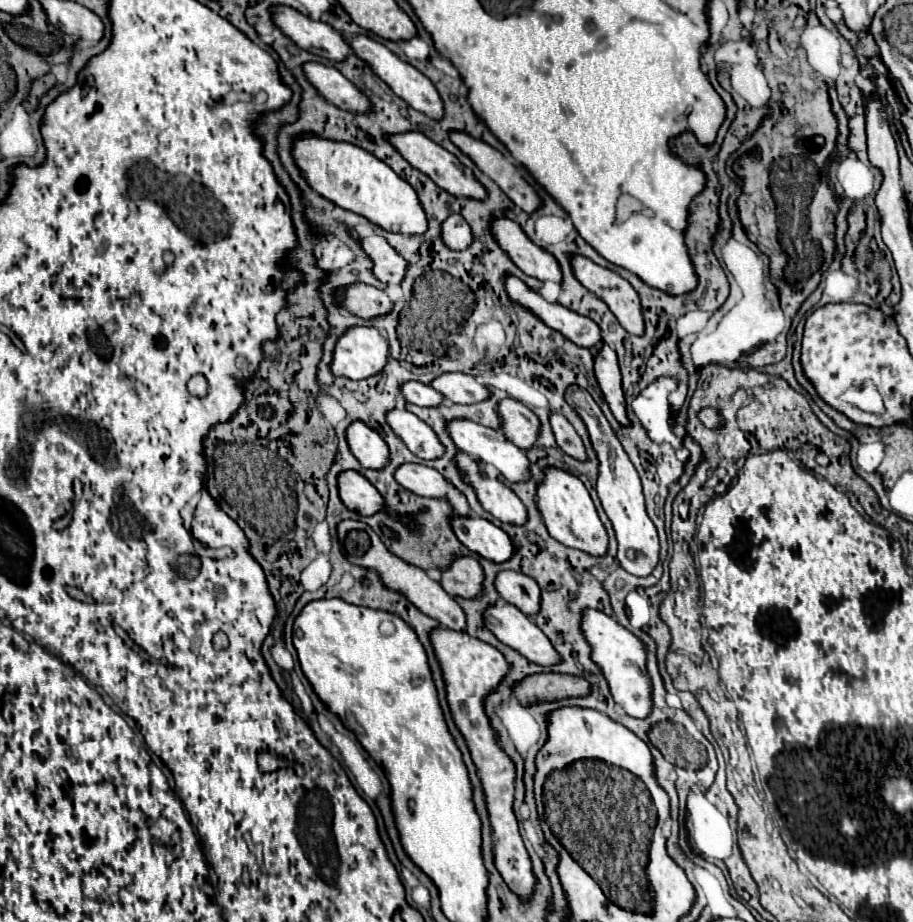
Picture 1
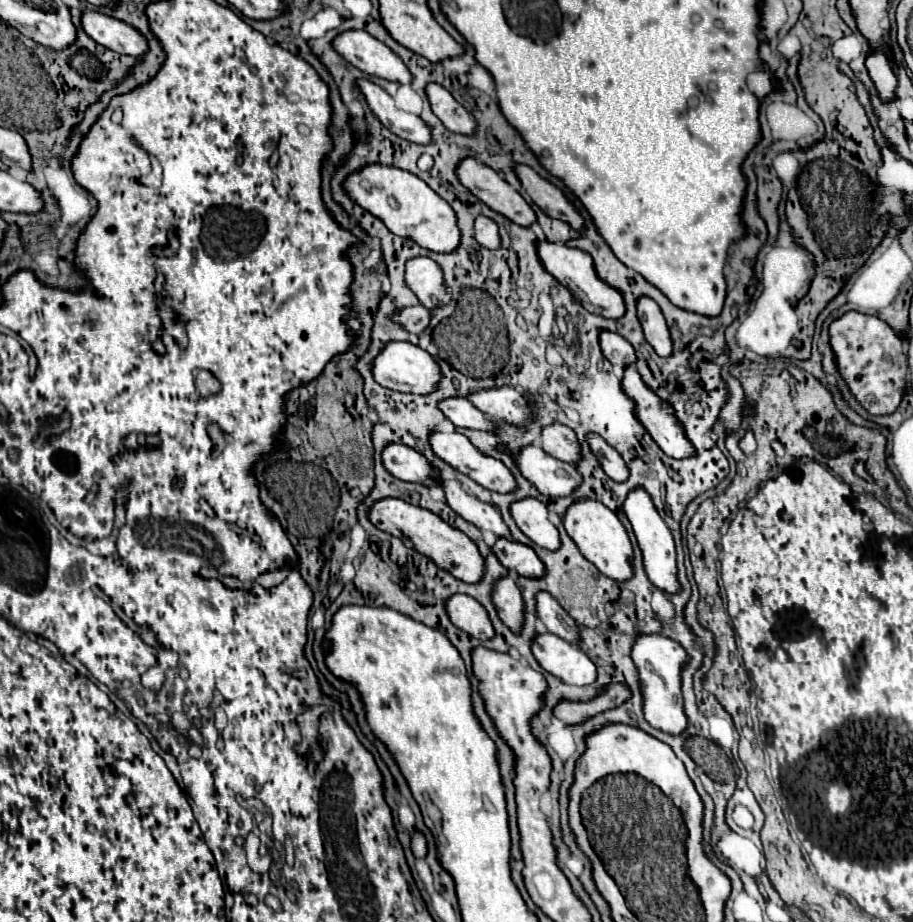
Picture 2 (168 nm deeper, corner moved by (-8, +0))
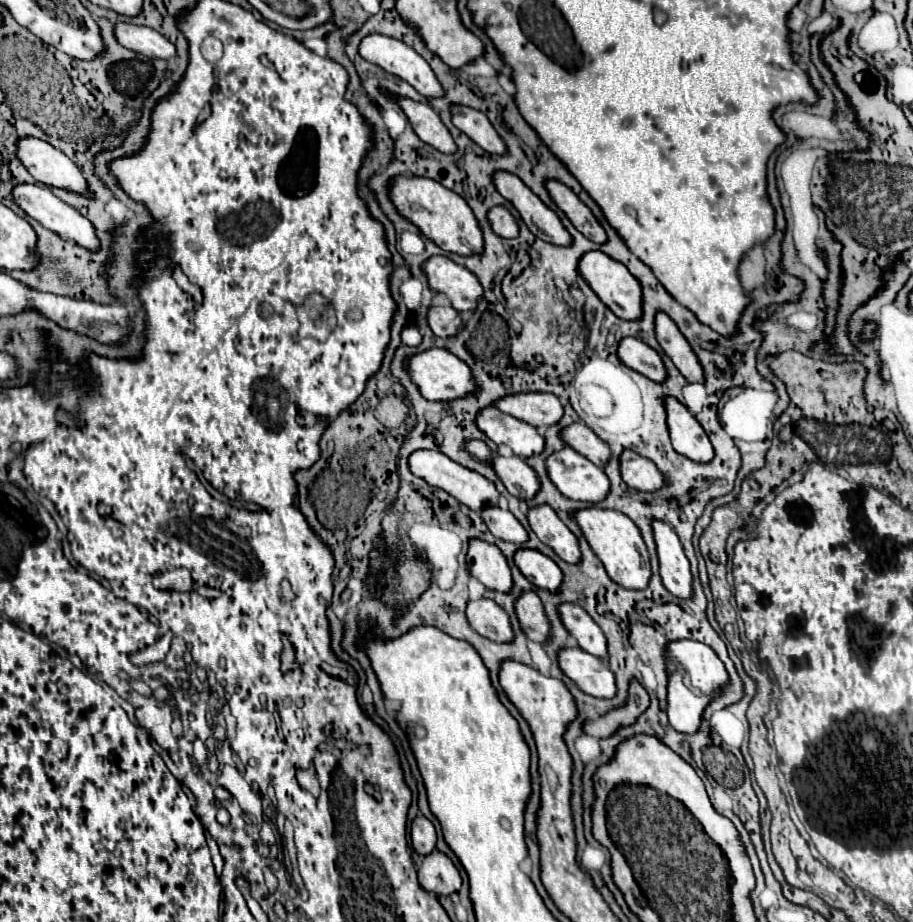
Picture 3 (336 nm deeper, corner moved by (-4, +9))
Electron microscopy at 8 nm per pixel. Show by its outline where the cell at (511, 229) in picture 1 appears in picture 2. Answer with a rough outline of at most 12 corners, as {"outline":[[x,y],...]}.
{"outline":[[562,242],[536,254],[592,314],[620,318],[622,296],[598,280],[592,258]]}

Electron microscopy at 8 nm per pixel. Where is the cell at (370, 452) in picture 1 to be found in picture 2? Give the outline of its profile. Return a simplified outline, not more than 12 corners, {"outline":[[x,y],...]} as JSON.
{"outline":[[386,444],[382,464],[394,478],[438,486],[434,468],[410,446]]}

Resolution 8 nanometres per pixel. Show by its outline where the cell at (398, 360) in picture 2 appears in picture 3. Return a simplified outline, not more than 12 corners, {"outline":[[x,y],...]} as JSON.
{"outline":[[448,349],[408,359],[428,401],[452,403],[478,391],[472,369]]}

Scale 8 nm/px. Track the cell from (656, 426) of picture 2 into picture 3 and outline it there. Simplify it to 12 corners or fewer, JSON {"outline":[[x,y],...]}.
{"outline":[[666,399],[672,447],[696,463],[714,447],[696,417]]}

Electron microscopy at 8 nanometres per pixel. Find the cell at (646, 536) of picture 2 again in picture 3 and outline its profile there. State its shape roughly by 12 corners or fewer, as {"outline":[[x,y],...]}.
{"outline":[[654,521],[660,577],[676,597],[692,597],[690,561],[668,523]]}

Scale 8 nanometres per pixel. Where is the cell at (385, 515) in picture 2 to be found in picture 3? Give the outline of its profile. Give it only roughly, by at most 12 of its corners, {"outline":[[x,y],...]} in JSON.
{"outline":[[470,541],[472,577],[510,593],[512,571],[496,545]]}

